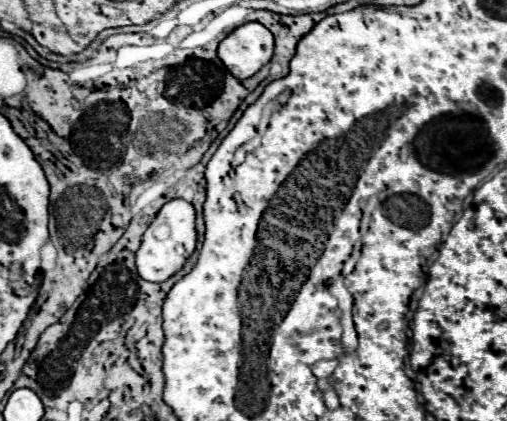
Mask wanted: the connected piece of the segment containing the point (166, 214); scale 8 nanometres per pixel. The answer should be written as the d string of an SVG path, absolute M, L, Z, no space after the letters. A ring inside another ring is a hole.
M173 199L165 203L157 217L151 221L147 231L143 233L141 247L137 249L137 273L145 281L161 283L169 279L173 273L177 273L183 263L191 257L197 243L197 231L195 231L195 209L185 199Z

